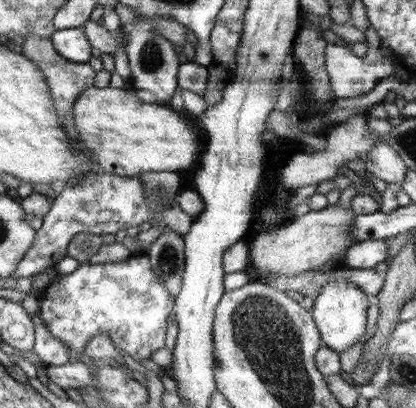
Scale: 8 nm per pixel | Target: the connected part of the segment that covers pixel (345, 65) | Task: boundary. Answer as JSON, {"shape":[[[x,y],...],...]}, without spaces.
{"shape":[[[368,24],[367,31],[364,32],[367,41],[367,53],[364,57],[356,56],[352,51],[351,46],[344,47],[329,43],[325,48],[325,60],[327,71],[331,79],[332,88],[334,88],[334,95],[336,99],[339,98],[354,98],[354,96],[362,96],[368,94],[378,82],[388,76],[395,76],[394,59],[384,57],[381,50],[380,36],[372,25]]]}

